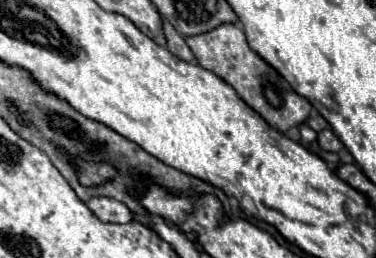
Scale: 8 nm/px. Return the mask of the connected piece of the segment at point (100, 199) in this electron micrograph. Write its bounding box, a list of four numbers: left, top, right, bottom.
[88,196,132,224]

